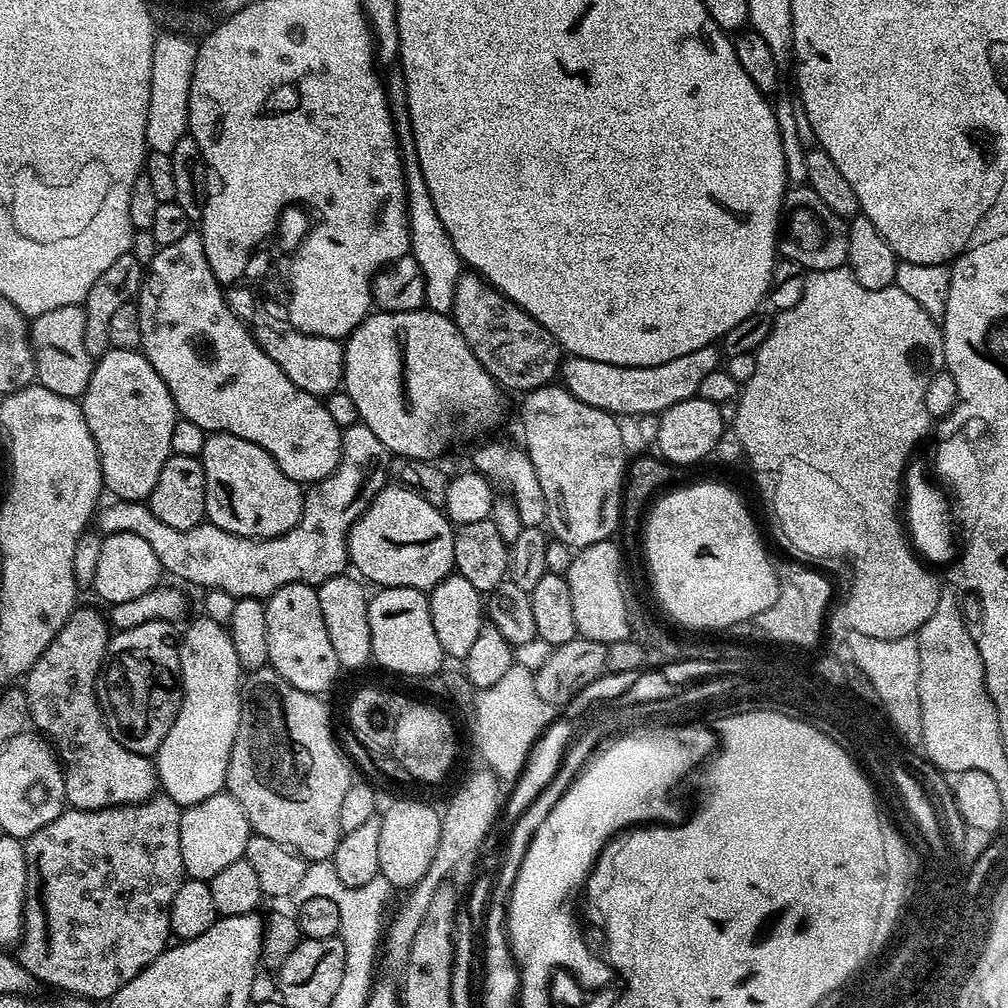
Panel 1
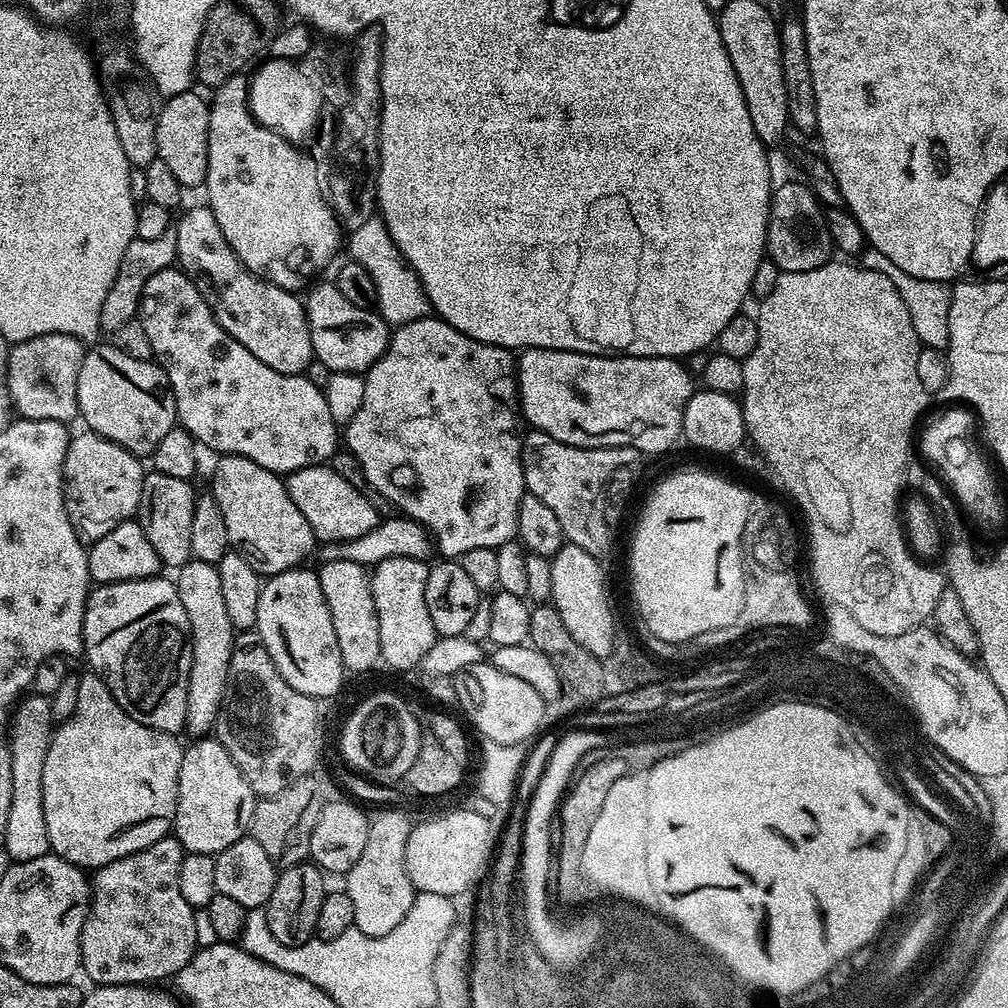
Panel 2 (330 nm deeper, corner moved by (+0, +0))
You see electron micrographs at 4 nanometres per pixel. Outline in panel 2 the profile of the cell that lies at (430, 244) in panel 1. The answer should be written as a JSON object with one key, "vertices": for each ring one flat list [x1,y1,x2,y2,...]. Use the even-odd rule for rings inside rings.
{"vertices":[[373,214,358,230,348,232,346,236,346,252,358,266,366,266,370,278,374,278,374,290,376,291,375,311,379,312,387,324,399,326,409,324,418,318,429,315,430,305,420,279,414,274,414,270,405,262,403,254,398,250,394,238,387,230,387,226,379,215]]}

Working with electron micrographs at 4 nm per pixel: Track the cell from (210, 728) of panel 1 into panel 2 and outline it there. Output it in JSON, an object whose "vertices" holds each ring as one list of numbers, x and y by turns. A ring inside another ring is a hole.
{"vertices":[[193,558,178,569,174,576,174,583,178,590,178,598,182,598,182,610,186,610,192,631,192,661,190,662,190,682,186,702,186,728,189,733,193,732,193,737,204,738,216,727,216,715,228,681,234,629,230,622,230,614,226,614,226,605,222,599,222,578,218,578,216,565]]}

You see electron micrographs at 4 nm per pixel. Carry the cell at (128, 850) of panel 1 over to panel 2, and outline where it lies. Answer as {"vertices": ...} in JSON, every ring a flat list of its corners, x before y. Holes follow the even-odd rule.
{"vertices":[[175,835,163,836,154,846,141,852,118,858,106,866,95,869,90,876,92,906,80,935,80,966,93,985,142,984,155,985,156,980,174,978,192,960,196,953,196,912,182,898,178,890,178,870,185,858,184,848]]}

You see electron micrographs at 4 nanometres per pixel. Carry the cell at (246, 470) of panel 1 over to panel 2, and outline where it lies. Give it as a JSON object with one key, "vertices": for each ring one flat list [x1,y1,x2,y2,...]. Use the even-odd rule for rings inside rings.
{"vertices":[[224,454,217,460,220,461,212,472,210,494,218,502,218,510,222,510,229,545,242,553,264,578,301,567,307,561,304,559,317,551,318,541,302,510,294,506,287,483,245,456]]}

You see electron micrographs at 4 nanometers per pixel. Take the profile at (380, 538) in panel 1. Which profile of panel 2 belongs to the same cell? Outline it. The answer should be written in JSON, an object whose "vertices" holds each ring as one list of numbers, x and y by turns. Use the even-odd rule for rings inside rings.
{"vertices":[[315,464,297,472,289,472,286,483,294,506,298,506,306,522,310,522,317,541,339,542,362,538,362,534,374,530,378,523,375,506,359,492,356,484,346,482,346,478,342,478,342,474,335,472,331,466]]}

